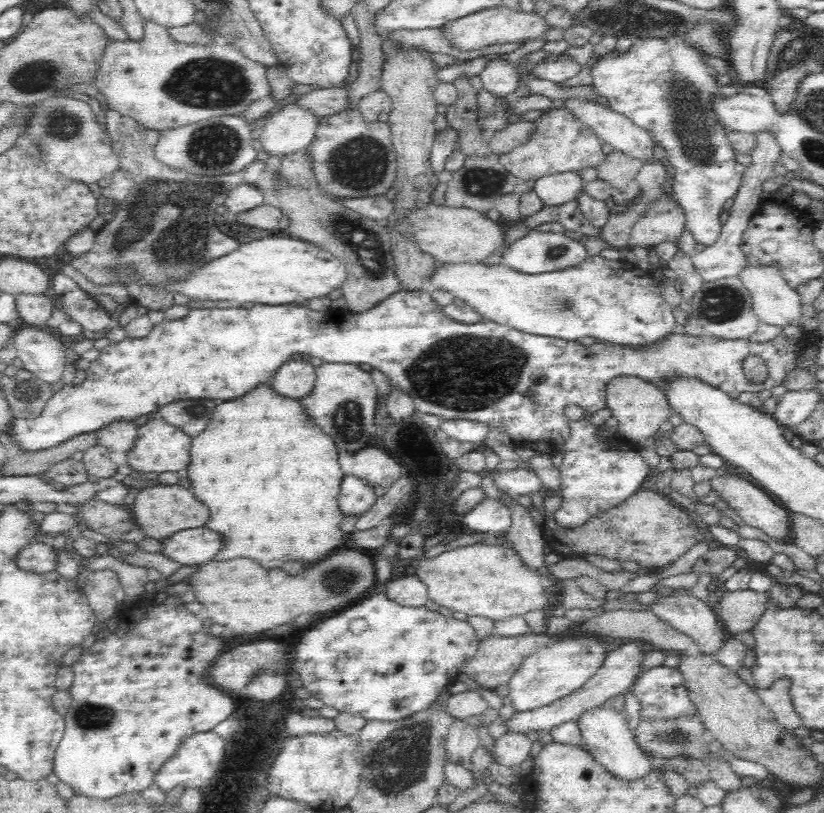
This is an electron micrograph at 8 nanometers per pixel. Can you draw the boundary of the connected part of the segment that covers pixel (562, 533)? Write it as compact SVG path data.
M640 490L619 506L586 518L580 526L560 526L554 515L562 508L560 496L550 496L544 503L544 522L541 524L546 546L562 557L598 554L618 561L636 561L646 570L668 567L686 554L694 544L707 537L705 525L693 514L676 507L662 493Z

